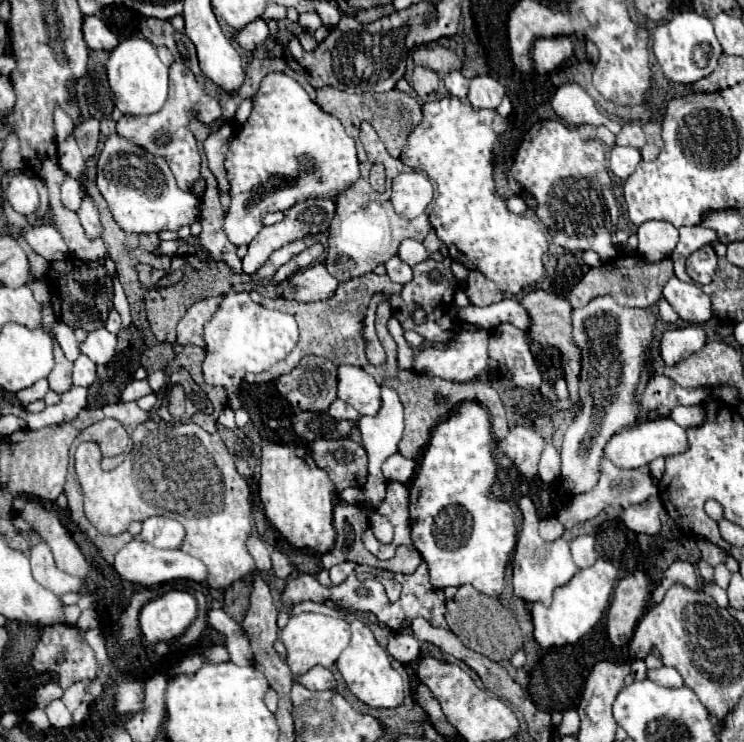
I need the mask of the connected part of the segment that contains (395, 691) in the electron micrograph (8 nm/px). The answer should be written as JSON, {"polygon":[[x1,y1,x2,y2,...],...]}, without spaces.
{"polygon":[[353,620,351,628,353,628,353,638,349,642,349,648,337,660,337,668,345,676,349,690,361,702,365,702,373,708,395,708,395,706,399,706,405,698,403,680,401,680,399,672,395,672,393,666,389,664,387,652,379,646,379,642,375,640,375,636,371,634,367,624,363,624,361,620]]}

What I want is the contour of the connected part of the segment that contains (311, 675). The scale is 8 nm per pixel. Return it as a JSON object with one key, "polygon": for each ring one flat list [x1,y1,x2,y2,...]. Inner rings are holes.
{"polygon":[[315,666,309,672,301,674,297,678,297,682,309,690,335,690,335,678,333,678,331,670,323,668,323,666]]}

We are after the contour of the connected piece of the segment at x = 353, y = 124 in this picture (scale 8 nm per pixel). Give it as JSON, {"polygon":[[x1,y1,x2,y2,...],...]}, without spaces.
{"polygon":[[331,86,331,88,317,90,317,102,323,104,321,108,325,108,325,112,333,112,333,116,337,116,343,122,349,136,353,136,359,130,361,120,367,120,375,128,375,132,379,134,381,142,385,144,387,152,393,158,399,158,401,148,407,144,409,134,417,128,417,124,423,118,421,116,421,104,413,96,409,96,405,92,399,92,399,90,391,90,391,92,385,92,385,94,377,94,377,92,347,94,347,92,341,92,341,90]]}

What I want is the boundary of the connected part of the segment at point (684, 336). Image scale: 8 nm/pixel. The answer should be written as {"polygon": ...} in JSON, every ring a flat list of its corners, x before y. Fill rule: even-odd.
{"polygon":[[687,326,679,330,669,330,663,334,659,350,661,358,667,366,673,366,685,358,689,358,693,352,701,350,705,346,705,332,701,326]]}

